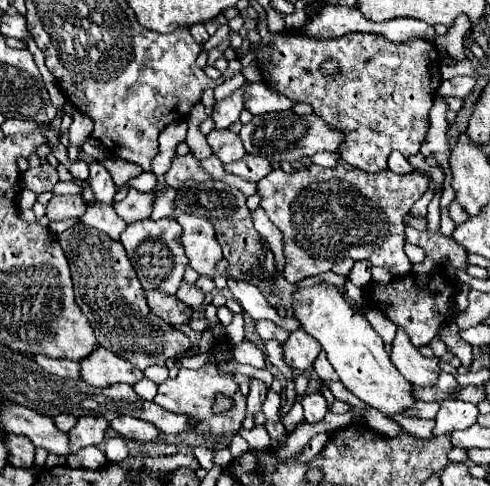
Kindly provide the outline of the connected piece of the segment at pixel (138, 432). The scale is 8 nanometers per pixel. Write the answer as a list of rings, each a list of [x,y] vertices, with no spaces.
[[[122,415],[122,417],[114,419],[114,421],[110,423],[110,427],[112,427],[118,435],[122,435],[122,437],[126,437],[126,439],[132,437],[132,439],[146,441],[146,439],[154,439],[156,435],[159,435],[159,431],[151,423],[142,419],[128,417],[128,415]]]

